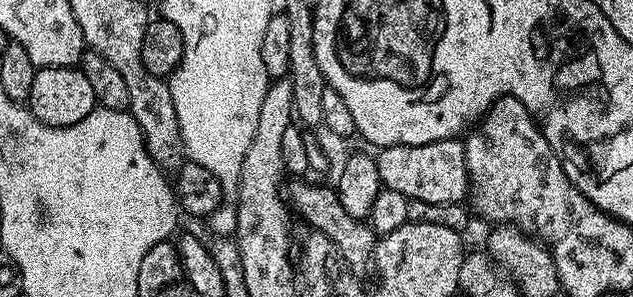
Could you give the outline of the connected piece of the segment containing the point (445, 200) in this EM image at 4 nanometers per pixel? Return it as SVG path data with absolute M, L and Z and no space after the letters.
M461 139L437 140L436 142L428 142L420 146L408 146L407 144L388 146L377 153L376 159L378 162L378 169L380 170L380 182L382 183L382 187L388 190L397 190L398 193L404 194L409 201L419 200L420 202L432 202L433 204L460 204L467 199L470 190L470 175L468 174L468 166L466 165L466 146Z

